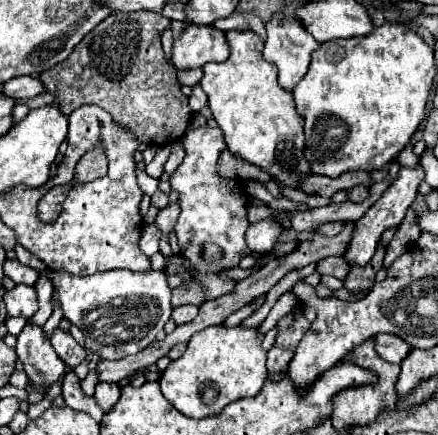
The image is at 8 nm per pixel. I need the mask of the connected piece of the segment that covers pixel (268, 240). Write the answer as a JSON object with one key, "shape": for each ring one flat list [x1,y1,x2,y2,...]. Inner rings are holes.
{"shape":[[266,217,256,223,250,223,250,227,246,231,246,243,256,253,268,253,276,245,278,235,282,231,284,231,284,227,278,221,274,221,272,217]]}

